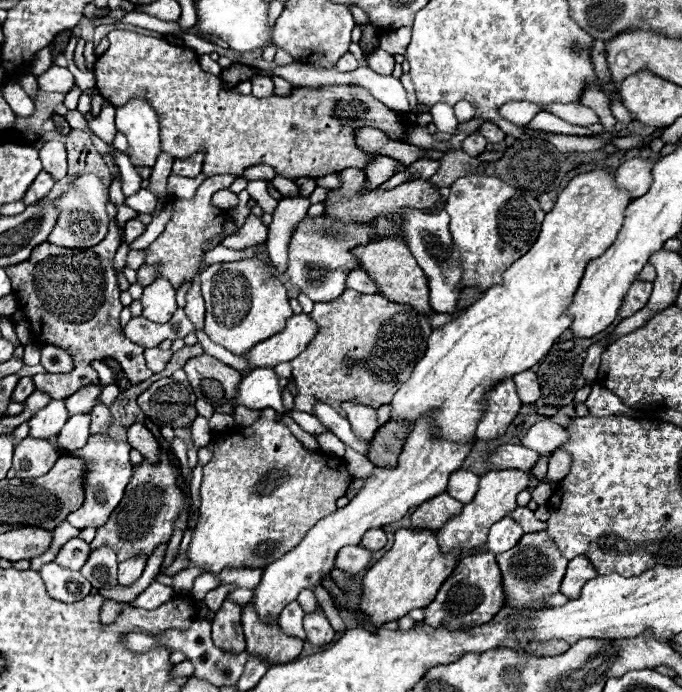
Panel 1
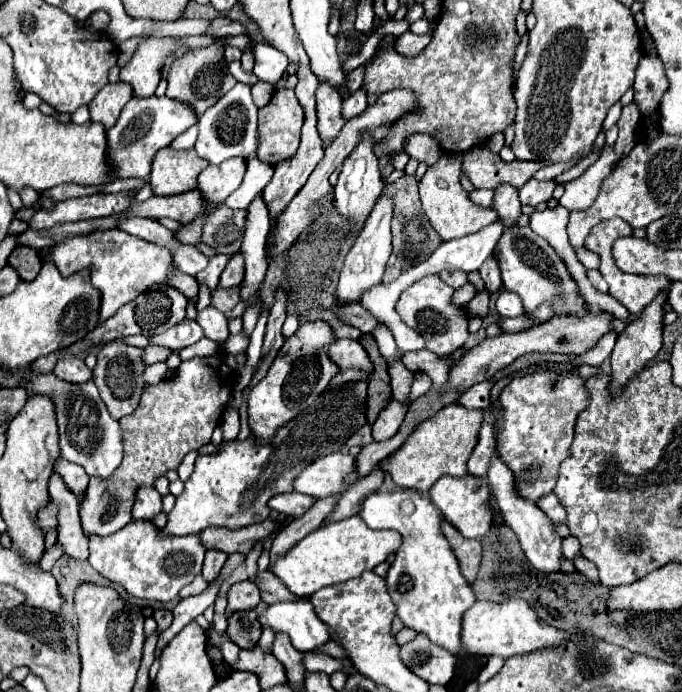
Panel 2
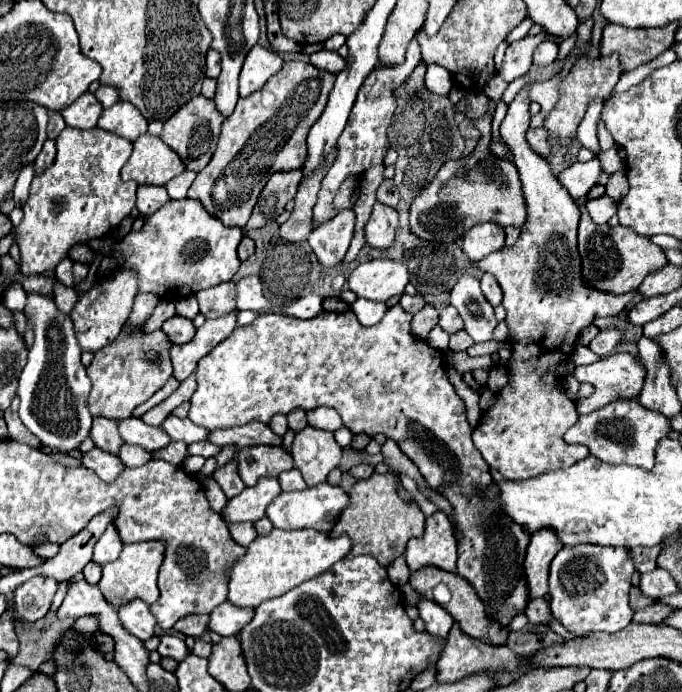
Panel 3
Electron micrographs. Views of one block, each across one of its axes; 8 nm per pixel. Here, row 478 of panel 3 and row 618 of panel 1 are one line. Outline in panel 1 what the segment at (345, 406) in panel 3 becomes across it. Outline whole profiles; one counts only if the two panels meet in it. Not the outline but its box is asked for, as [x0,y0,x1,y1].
[424,552,504,628]

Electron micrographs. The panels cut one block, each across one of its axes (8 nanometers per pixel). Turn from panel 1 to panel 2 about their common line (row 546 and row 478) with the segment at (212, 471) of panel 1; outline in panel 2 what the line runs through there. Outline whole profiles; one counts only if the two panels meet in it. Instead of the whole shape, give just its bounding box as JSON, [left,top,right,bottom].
[162,382,366,536]

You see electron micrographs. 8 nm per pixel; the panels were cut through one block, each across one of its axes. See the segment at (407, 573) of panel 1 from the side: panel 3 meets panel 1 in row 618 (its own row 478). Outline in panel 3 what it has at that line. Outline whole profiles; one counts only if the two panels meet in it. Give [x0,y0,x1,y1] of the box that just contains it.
[328,472,424,568]

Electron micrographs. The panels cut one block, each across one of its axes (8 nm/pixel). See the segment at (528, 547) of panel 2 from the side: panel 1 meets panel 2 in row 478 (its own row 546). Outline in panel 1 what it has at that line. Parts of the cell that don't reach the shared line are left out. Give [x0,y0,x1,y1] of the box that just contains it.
[488,518,522,554]

